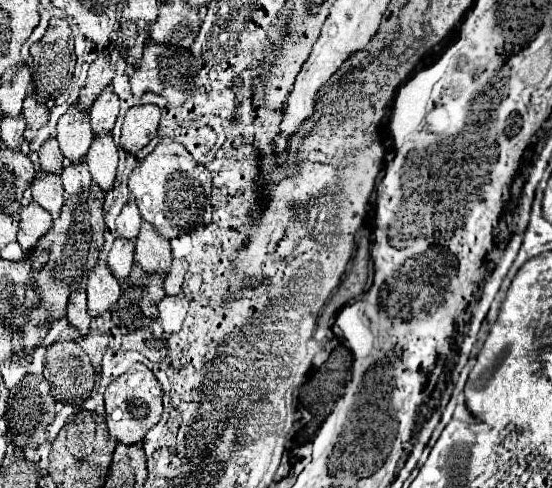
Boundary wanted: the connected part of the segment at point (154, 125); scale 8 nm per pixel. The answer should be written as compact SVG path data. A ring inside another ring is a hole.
M134 105L134 107L130 107L124 115L120 145L128 153L138 153L142 147L146 147L156 137L160 113L162 111L158 105Z

